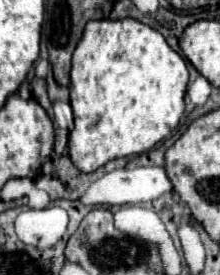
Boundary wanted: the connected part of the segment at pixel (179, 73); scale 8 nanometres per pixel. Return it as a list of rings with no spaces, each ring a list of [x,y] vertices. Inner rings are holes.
[[[91,20],[83,38],[73,52],[71,68],[71,106],[75,128],[69,134],[69,156],[81,172],[95,172],[109,160],[141,154],[168,139],[185,112],[185,90],[189,70],[185,60],[167,44],[167,40],[151,26],[135,20]]]

